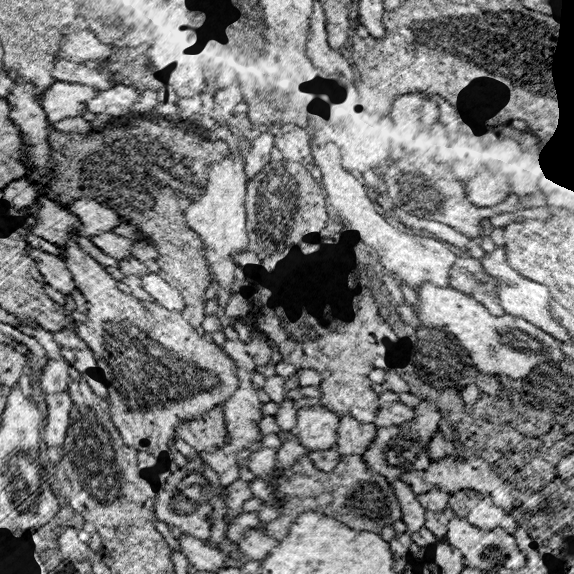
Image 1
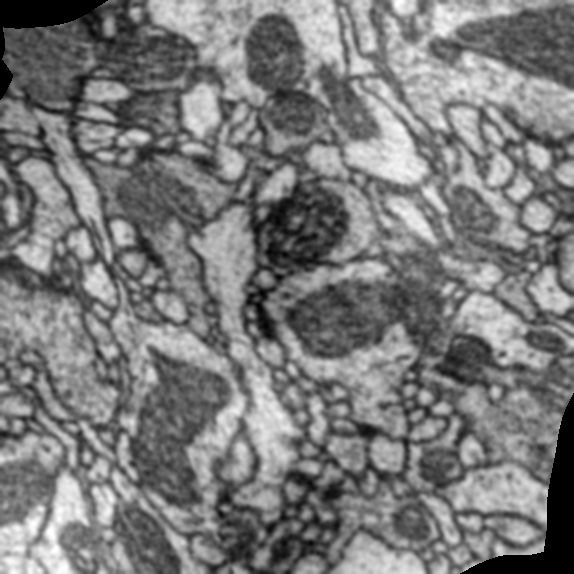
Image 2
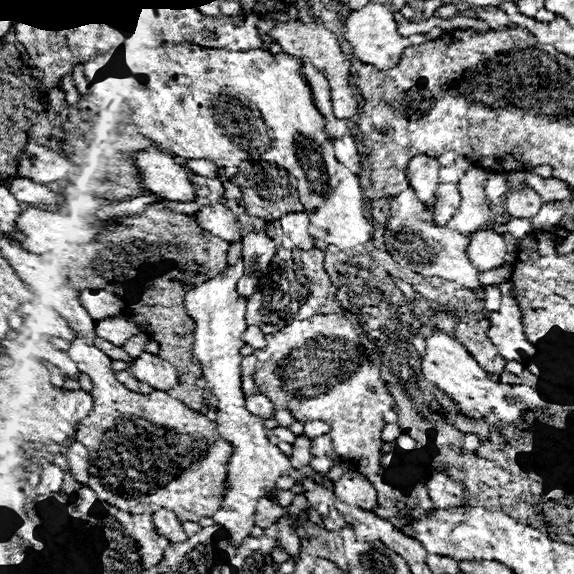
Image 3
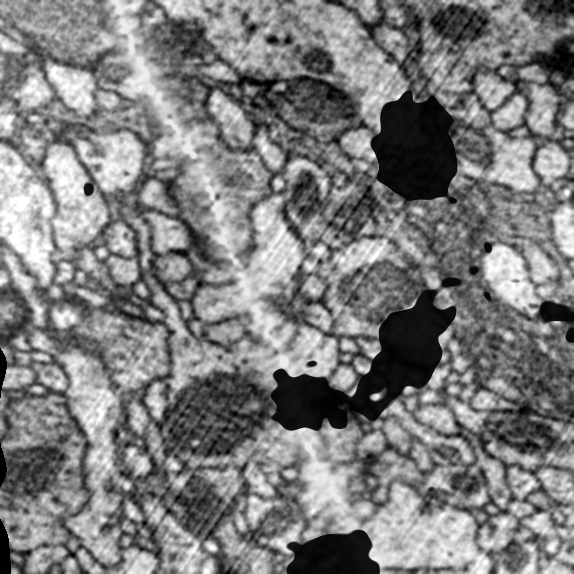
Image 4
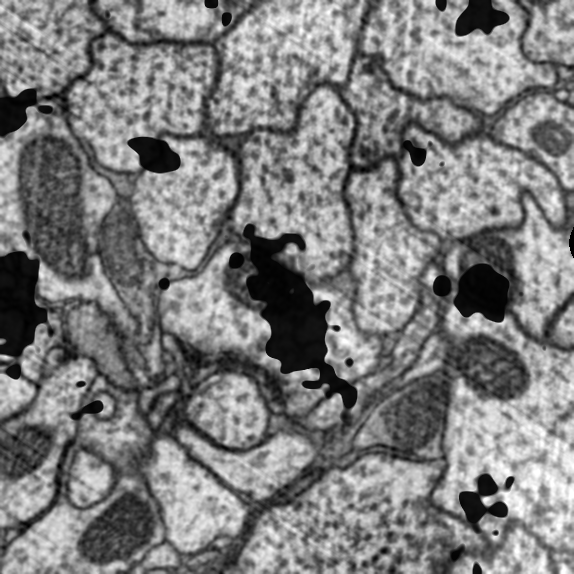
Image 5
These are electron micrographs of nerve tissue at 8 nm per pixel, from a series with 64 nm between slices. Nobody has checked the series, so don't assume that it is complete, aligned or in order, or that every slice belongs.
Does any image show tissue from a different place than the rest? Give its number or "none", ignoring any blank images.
5

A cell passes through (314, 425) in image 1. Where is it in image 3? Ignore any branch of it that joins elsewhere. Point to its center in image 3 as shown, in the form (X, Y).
(319, 500)

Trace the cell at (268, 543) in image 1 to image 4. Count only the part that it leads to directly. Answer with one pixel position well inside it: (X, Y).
(364, 509)

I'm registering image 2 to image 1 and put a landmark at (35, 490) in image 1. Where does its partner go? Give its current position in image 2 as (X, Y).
(92, 563)

